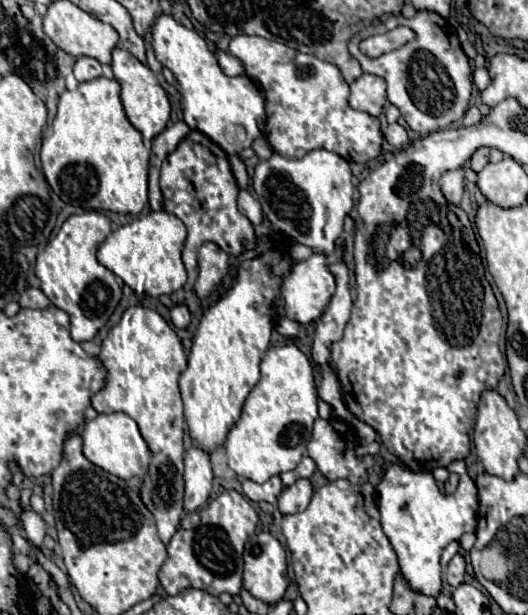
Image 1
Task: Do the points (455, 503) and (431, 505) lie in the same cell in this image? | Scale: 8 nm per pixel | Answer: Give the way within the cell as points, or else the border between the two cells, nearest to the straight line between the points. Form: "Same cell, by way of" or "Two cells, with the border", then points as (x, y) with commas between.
Same cell, by way of (443, 509)

